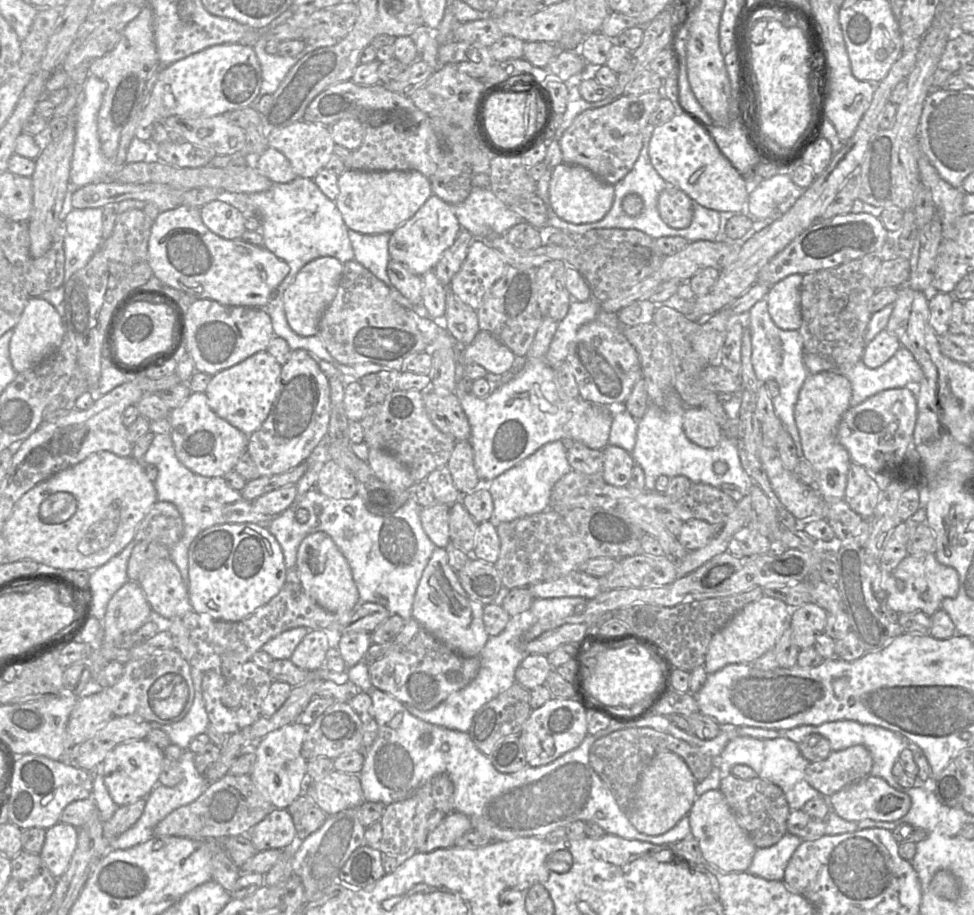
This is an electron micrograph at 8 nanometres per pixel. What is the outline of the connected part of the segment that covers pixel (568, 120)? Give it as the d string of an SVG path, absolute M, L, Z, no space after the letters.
M587 64L585 69L569 78L565 83L568 84L568 100L566 110L560 115L557 129L554 131L553 138L559 138L565 130L572 124L574 119L583 111L593 108L603 107L613 102L614 96L610 95L603 100L597 102L587 102L579 92L580 83L588 78L594 78L594 67Z

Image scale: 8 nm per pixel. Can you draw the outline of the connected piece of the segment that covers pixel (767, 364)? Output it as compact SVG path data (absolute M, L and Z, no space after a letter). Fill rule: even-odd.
M766 297L757 303L744 316L745 328L749 328L752 338L752 365L759 380L774 379L779 385L779 394L773 397L773 406L777 416L787 429L794 442L800 459L803 458L803 450L800 440L800 432L797 427L794 410L800 390L809 376L803 362L803 338L799 330L783 330L773 322Z

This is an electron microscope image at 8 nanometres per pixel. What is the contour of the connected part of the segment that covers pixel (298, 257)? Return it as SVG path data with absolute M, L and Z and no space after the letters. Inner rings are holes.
M296 177L289 183L273 184L269 190L253 194L221 192L215 200L221 200L236 207L244 215L255 214L261 222L263 247L289 266L289 273L279 285L276 297L266 307L260 307L265 309L270 316L275 336L285 339L292 351L304 349L311 355L332 364L347 379L359 380L367 374L391 370L373 363L341 364L327 351L319 334L303 337L296 334L288 324L283 294L302 267L320 257L333 257L342 264L354 260L348 228L335 202L329 200L312 179Z

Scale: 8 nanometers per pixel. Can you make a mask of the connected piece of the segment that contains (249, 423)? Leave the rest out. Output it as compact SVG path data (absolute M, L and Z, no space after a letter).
M265 350L217 372L205 390L210 408L249 436L261 427L270 413L280 388L281 369L282 365Z

